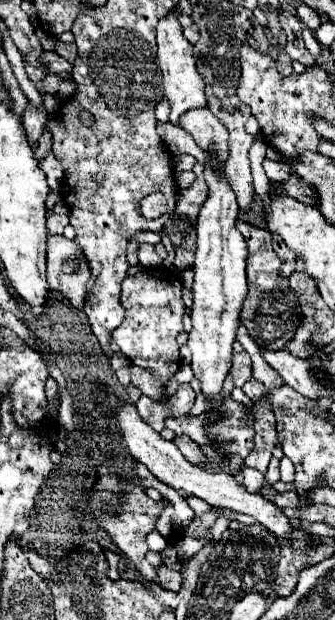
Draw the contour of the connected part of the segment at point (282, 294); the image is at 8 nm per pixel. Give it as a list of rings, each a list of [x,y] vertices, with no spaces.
[[[238,220],[236,228],[244,236],[248,244],[248,258],[246,258],[246,276],[248,276],[248,300],[242,306],[240,322],[250,332],[252,340],[262,350],[284,350],[290,342],[290,336],[294,336],[300,312],[298,312],[298,298],[294,290],[288,286],[288,280],[278,274],[280,260],[276,252],[272,250],[272,236],[268,230],[256,228],[244,220]]]

